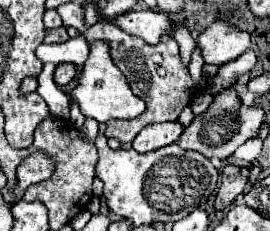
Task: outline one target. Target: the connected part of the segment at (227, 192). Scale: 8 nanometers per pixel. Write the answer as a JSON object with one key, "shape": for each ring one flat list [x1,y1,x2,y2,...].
{"shape":[[227,164,223,168,223,174,221,174,221,186,219,186,219,192,215,198,215,208,217,210,229,208,235,202,235,198,239,194,243,194,245,184,247,184,247,178,241,176,241,168]]}

